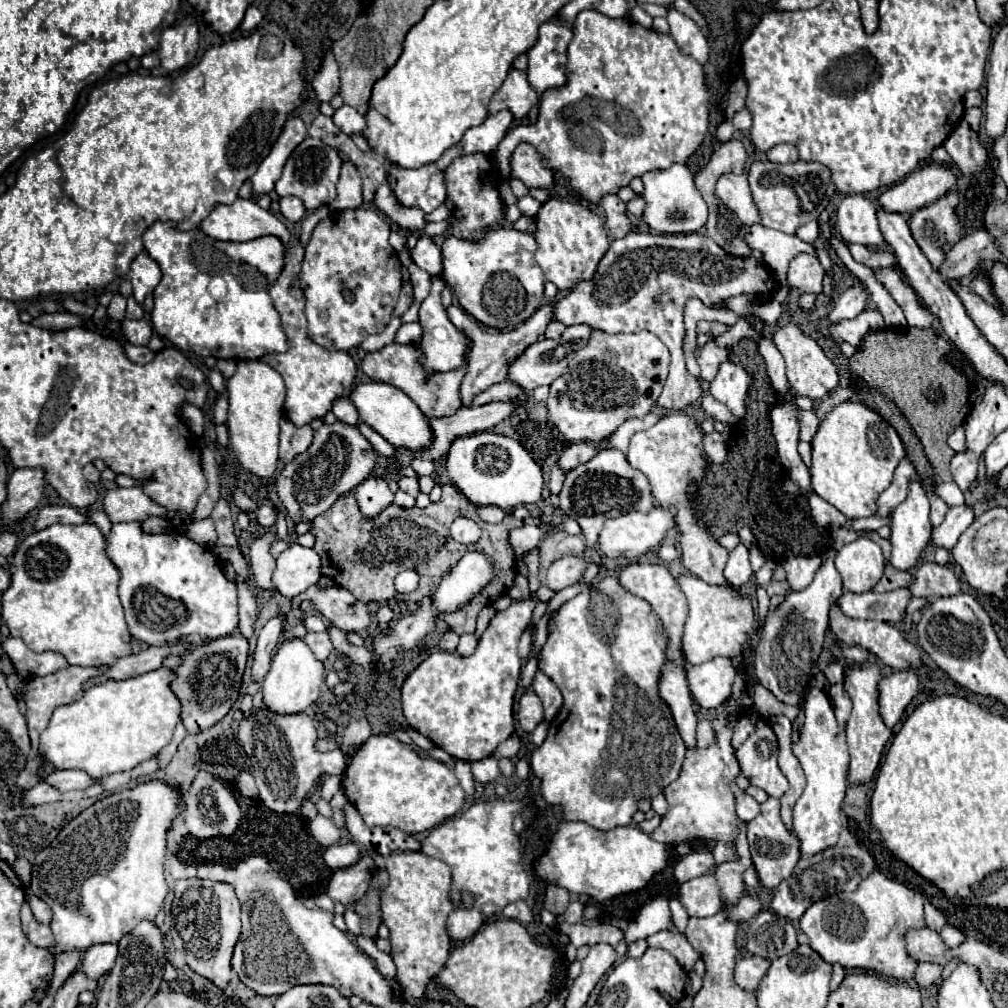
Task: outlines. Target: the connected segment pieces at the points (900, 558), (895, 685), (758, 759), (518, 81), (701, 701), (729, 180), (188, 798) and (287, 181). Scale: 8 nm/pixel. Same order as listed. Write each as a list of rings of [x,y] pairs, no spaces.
[[[909,481],[907,499],[897,505],[893,517],[891,517],[891,565],[895,565],[901,571],[909,571],[917,565],[917,559],[931,537],[931,523],[929,523],[929,497],[921,481]]]
[[[897,671],[881,677],[879,685],[879,715],[883,723],[893,729],[899,723],[905,707],[917,693],[917,673],[915,671]]]
[[[757,719],[755,731],[737,749],[741,773],[771,797],[781,797],[789,783],[777,767],[777,737],[765,719]]]
[[[511,69],[505,83],[499,87],[499,91],[489,101],[489,115],[497,113],[501,109],[509,109],[513,113],[513,119],[519,123],[529,115],[529,111],[537,103],[537,99],[539,99],[539,95],[529,85],[527,73],[519,71],[519,69]]]
[[[715,657],[707,663],[687,667],[689,689],[699,707],[717,709],[729,695],[737,669],[729,657]]]
[[[727,173],[721,175],[715,183],[715,195],[745,223],[759,223],[759,213],[755,211],[753,199],[751,199],[751,189],[747,187],[747,177],[745,175],[735,175]]]
[[[199,771],[193,779],[189,791],[185,793],[185,811],[183,811],[185,825],[189,833],[197,839],[209,839],[217,835],[231,835],[237,829],[237,823],[241,819],[241,809],[233,797],[233,793],[215,777],[211,777],[207,771]]]
[[[307,137],[289,155],[289,159],[283,167],[283,175],[275,183],[275,191],[279,197],[287,197],[287,195],[299,197],[303,201],[305,209],[309,209],[309,211],[319,209],[321,205],[329,205],[337,197],[335,185],[339,181],[339,167],[341,167],[341,157],[333,147],[325,145],[319,139]]]

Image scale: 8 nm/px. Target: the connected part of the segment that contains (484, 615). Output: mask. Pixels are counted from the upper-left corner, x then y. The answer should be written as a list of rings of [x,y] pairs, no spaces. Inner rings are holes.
[[[487,605],[487,607],[481,609],[481,613],[479,613],[479,617],[477,617],[477,631],[475,631],[475,637],[477,637],[477,639],[479,639],[481,633],[487,629],[487,625],[489,625],[489,621],[491,621],[493,615],[495,615],[495,607],[493,607],[493,605]]]

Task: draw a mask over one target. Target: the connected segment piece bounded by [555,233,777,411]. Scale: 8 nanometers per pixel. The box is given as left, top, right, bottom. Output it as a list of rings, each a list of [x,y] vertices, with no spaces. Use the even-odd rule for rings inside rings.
[[[631,233],[623,239],[611,243],[599,267],[589,281],[579,281],[563,299],[559,299],[559,307],[555,307],[555,319],[563,325],[591,325],[601,331],[611,333],[635,333],[635,331],[651,331],[655,333],[671,351],[671,365],[665,387],[657,399],[657,407],[663,411],[683,411],[691,407],[703,393],[701,385],[689,375],[683,357],[683,305],[689,297],[697,297],[703,303],[719,305],[735,295],[755,295],[761,303],[773,299],[777,289],[777,279],[769,267],[759,263],[755,257],[735,257],[725,253],[711,237],[703,233],[687,233],[687,235],[657,235],[657,233]],[[601,275],[601,303],[597,297],[597,279]]]

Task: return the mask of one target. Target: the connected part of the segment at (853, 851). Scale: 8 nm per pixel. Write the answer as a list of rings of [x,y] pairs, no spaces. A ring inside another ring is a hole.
[[[851,845],[851,847],[825,849],[813,857],[803,857],[797,863],[793,875],[775,889],[771,907],[779,917],[787,917],[795,921],[805,913],[805,909],[811,903],[821,901],[837,891],[855,891],[855,887],[873,871],[875,871],[875,861],[865,847]]]

